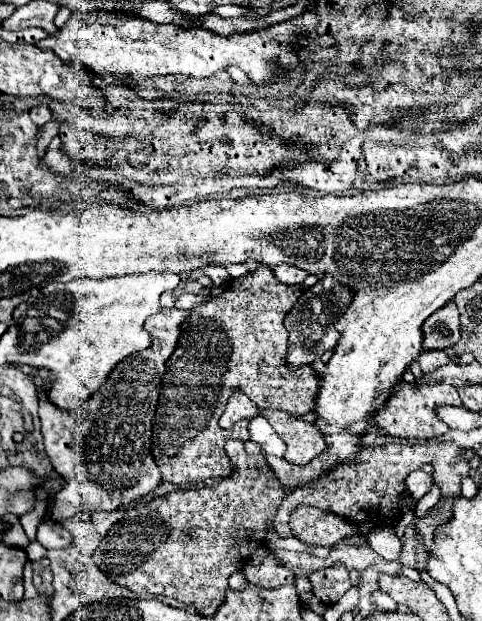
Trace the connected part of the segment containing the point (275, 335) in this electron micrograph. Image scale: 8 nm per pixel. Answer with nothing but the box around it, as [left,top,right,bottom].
[152,265,322,483]

